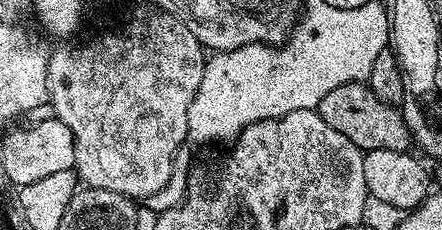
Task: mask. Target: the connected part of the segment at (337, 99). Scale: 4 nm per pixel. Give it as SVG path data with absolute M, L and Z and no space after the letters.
M360 82L340 84L340 88L332 88L318 105L317 112L324 124L332 124L336 132L348 136L352 144L356 144L363 152L374 149L394 149L409 151L412 139L402 119L402 111L398 106L384 104L370 91L369 85Z

